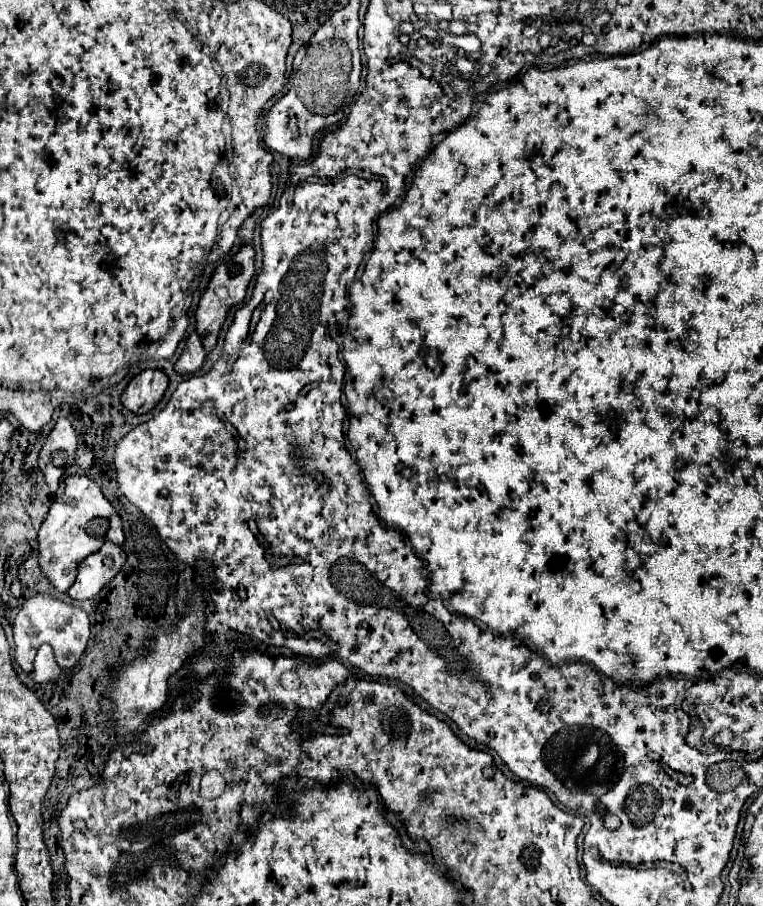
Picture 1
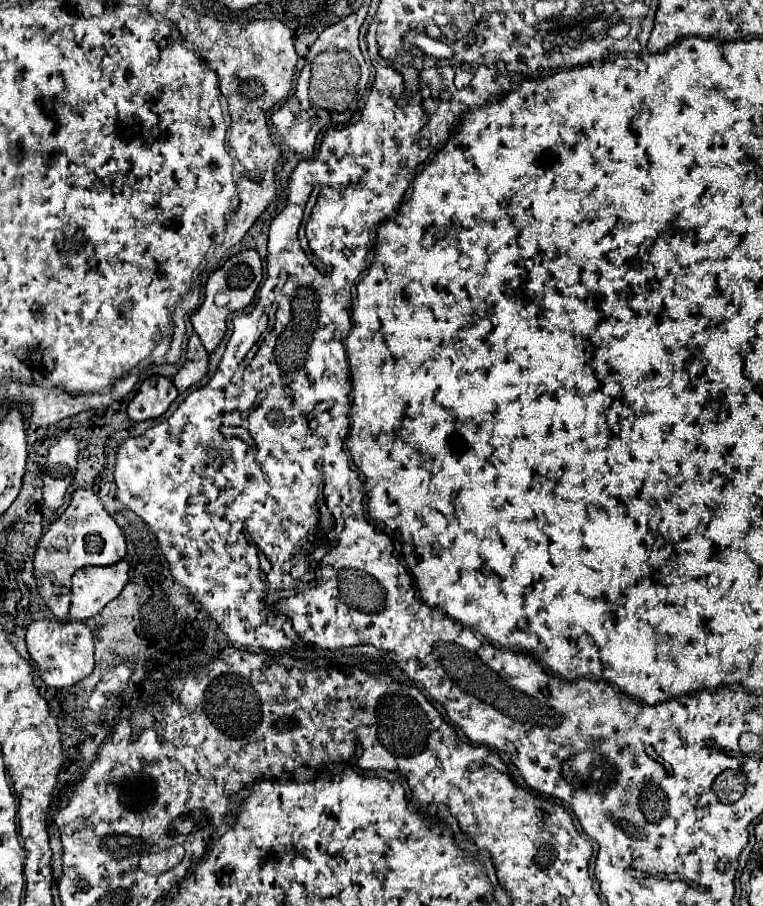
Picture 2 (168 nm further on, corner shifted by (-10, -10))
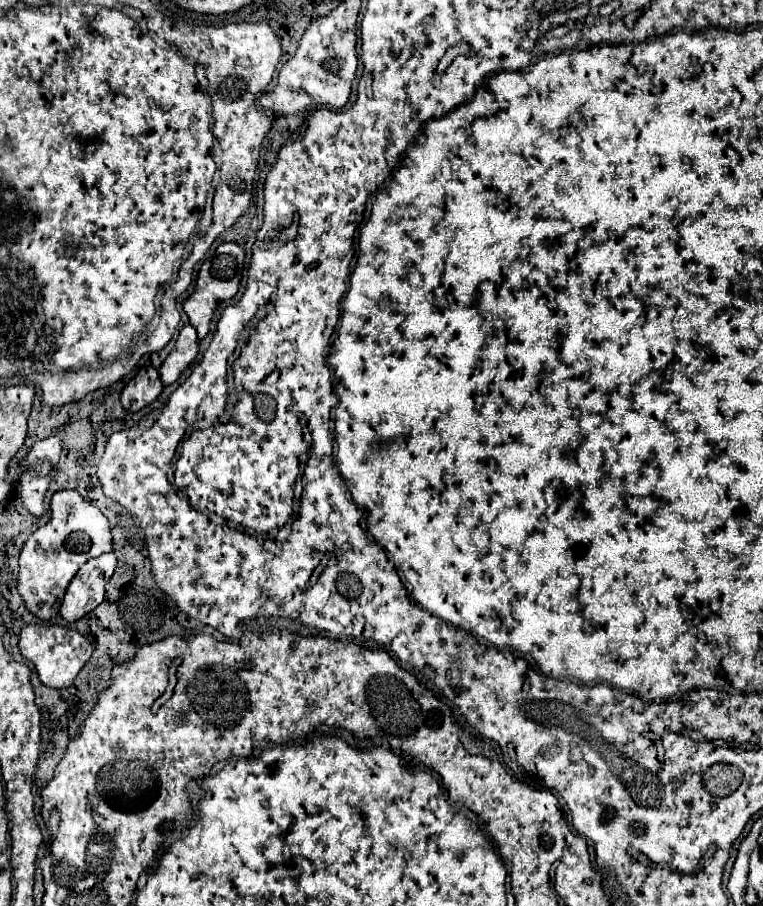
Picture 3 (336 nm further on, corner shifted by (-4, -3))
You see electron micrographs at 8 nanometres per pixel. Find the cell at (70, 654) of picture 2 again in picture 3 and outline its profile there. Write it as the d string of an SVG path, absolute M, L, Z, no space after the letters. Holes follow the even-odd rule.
M35 624L35 626L25 626L21 630L19 650L21 650L25 660L33 662L33 666L37 670L37 676L39 676L39 680L45 686L61 690L61 688L69 688L73 684L73 680L79 674L79 670L91 658L93 646L91 646L91 642L83 634L79 634L73 628Z

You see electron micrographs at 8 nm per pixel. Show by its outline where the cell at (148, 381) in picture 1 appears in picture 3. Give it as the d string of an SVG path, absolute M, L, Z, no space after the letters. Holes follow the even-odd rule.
M153 366L141 368L135 378L123 388L121 392L121 404L129 412L137 412L151 404L163 390L159 372Z

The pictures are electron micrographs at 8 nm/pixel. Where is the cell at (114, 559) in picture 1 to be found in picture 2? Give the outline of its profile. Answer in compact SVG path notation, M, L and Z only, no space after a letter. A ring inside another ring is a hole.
M121 559L109 567L81 567L73 573L71 619L85 621L115 599L129 581L129 563Z

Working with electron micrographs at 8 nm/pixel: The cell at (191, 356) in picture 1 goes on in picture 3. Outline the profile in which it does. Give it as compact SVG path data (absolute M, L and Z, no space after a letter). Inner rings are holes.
M187 324L187 326L181 328L181 332L177 336L175 350L165 358L165 362L159 368L161 382L165 386L173 384L181 376L181 372L193 362L193 358L197 356L197 350L199 350L197 332L195 332L195 328L191 324Z

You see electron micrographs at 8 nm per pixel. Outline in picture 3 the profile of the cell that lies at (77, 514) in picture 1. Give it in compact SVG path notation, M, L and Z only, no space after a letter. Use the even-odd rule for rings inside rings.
M75 490L55 492L51 498L51 518L43 528L37 528L19 556L17 592L21 594L27 610L41 620L57 616L65 590L77 570L91 558L111 552L109 522L103 512L91 502L83 500Z

